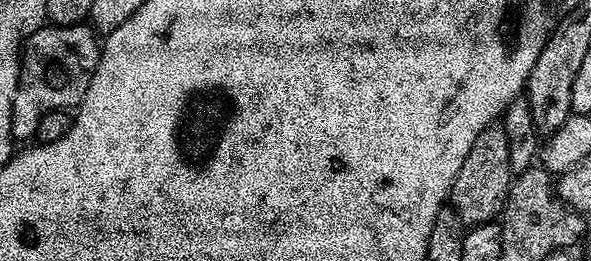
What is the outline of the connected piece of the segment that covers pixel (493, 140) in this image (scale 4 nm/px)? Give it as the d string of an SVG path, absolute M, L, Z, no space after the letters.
M496 122L485 126L485 130L477 134L473 142L473 150L469 150L465 162L461 162L461 170L457 170L457 178L453 182L449 197L450 207L455 209L455 213L464 225L490 224L507 205L512 179L509 146L502 123Z

